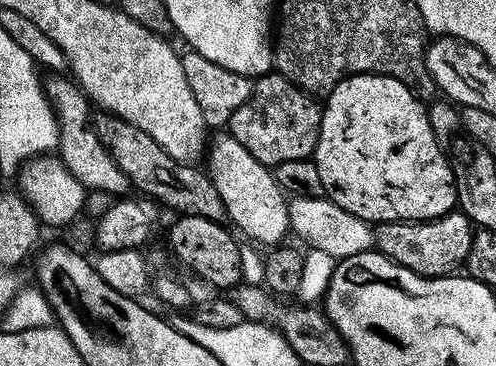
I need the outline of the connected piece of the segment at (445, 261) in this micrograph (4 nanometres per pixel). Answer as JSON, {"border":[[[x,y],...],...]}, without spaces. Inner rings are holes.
{"border":[[[454,209],[438,219],[376,224],[373,227],[373,242],[376,250],[403,269],[411,269],[411,273],[422,275],[425,279],[441,279],[445,275],[458,274],[468,264],[474,230],[475,224],[460,209]]]}

